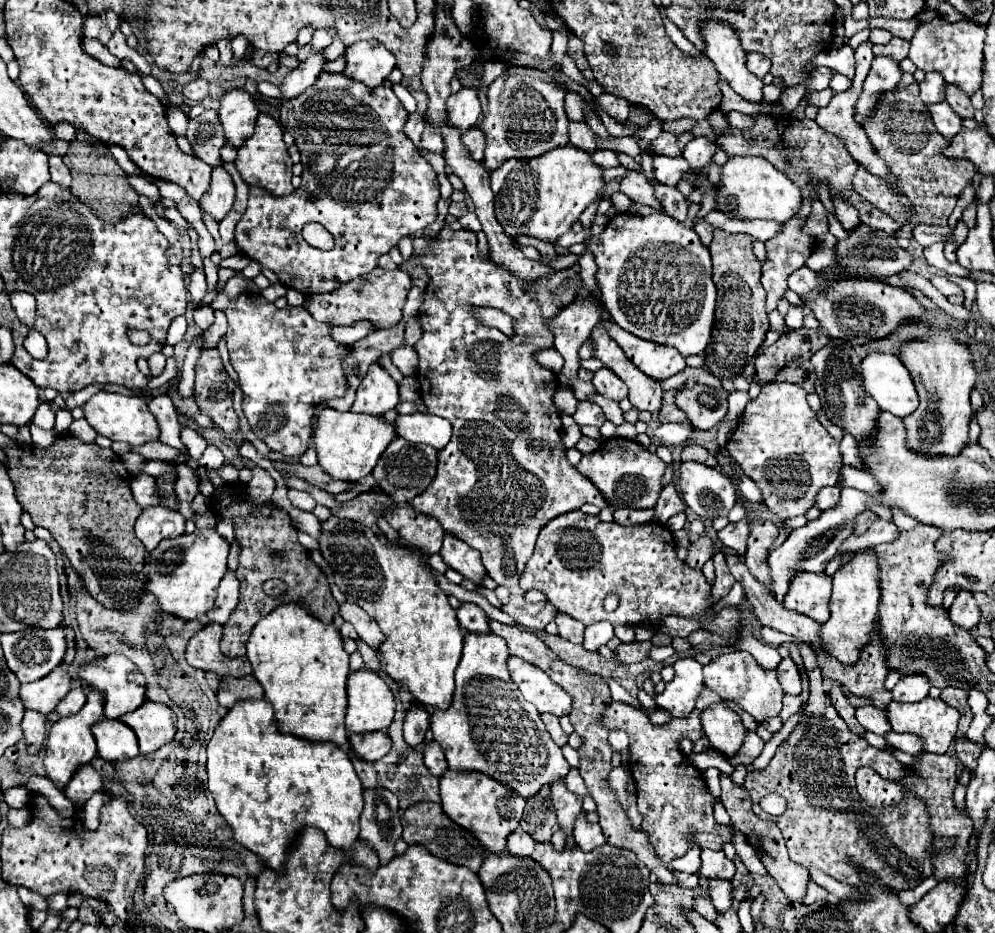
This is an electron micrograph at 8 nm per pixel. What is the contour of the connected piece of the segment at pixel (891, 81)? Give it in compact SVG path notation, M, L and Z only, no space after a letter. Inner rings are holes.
M875 56L871 70L867 74L867 80L863 84L861 98L855 106L855 120L861 124L873 110L877 98L881 92L891 90L899 84L903 76L903 70L899 68L899 62L891 56Z

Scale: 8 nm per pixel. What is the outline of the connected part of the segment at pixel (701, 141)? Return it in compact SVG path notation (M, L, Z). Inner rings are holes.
M699 136L699 138L693 138L693 140L683 148L683 158L687 160L687 164L689 164L691 168L701 170L701 168L705 168L705 166L711 162L715 150L717 150L717 144L715 144L715 142Z

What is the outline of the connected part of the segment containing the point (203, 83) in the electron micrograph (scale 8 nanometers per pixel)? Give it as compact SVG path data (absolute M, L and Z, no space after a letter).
M203 76L195 78L193 82L189 82L189 84L183 88L183 94L185 94L189 100L193 100L193 102L201 102L201 100L209 94L209 80L203 78Z

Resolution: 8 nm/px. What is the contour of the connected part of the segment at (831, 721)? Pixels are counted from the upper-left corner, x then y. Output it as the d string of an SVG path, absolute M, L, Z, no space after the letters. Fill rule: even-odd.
M801 642L795 646L799 648L809 676L809 700L799 724L777 748L769 766L761 772L751 770L747 774L745 788L751 792L753 812L779 826L789 848L789 856L805 868L819 868L839 882L857 886L861 882L855 866L863 866L871 870L881 884L893 890L915 888L933 874L929 860L931 832L925 804L921 800L907 798L907 804L887 806L883 814L877 808L869 808L869 804L857 796L857 768L871 766L889 780L901 780L905 776L905 768L889 752L877 750L869 746L865 738L851 734L823 690L823 676L813 650ZM771 792L787 800L787 810L781 816L771 816L759 806L761 798Z

